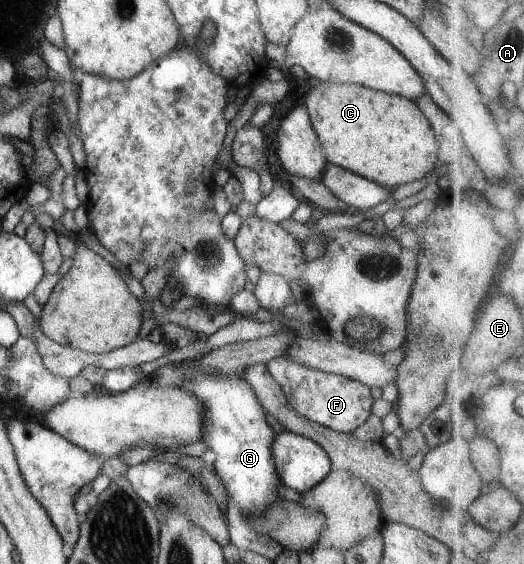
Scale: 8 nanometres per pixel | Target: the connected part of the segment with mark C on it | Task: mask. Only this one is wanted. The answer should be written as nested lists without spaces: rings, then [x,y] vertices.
[[[321,82],[321,85],[307,93],[305,105],[329,164],[338,165],[388,189],[423,178],[433,178],[445,166],[439,158],[438,141],[429,120],[416,102],[409,98],[359,84]]]

